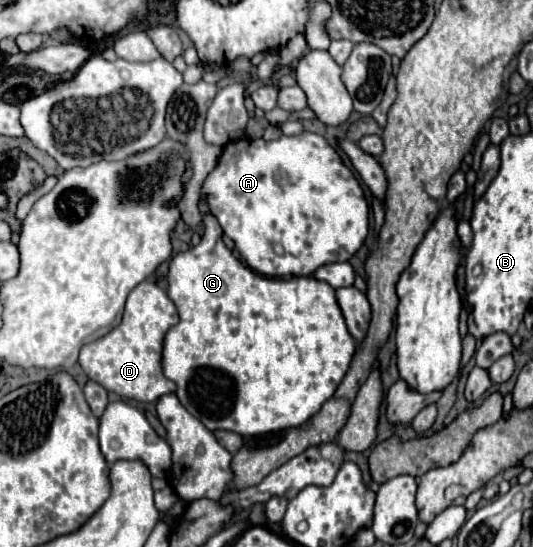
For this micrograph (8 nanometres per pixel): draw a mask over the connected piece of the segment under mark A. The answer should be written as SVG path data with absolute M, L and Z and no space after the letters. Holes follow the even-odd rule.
M309 131L295 137L281 135L275 141L239 139L227 143L201 193L207 195L211 213L219 219L223 233L233 239L241 259L265 277L305 277L327 263L349 261L369 233L369 205L359 181L327 139ZM277 243L283 247L281 255L273 251Z

